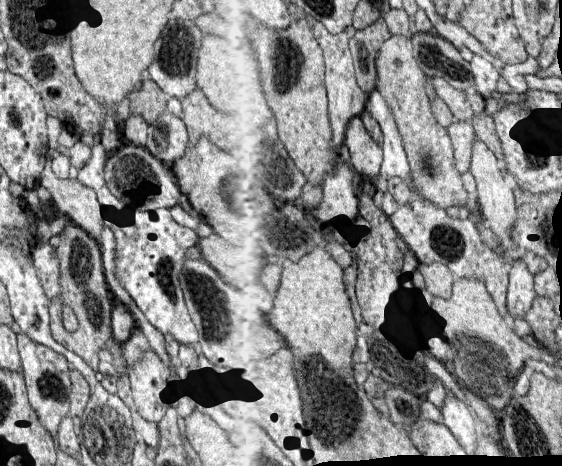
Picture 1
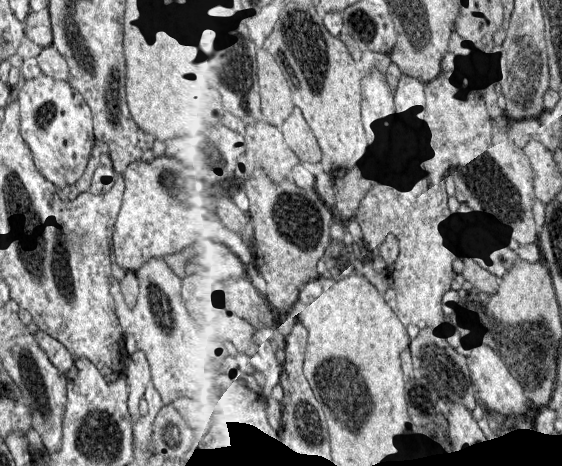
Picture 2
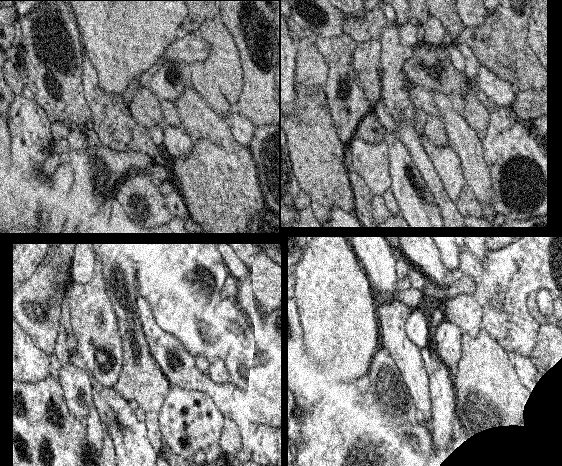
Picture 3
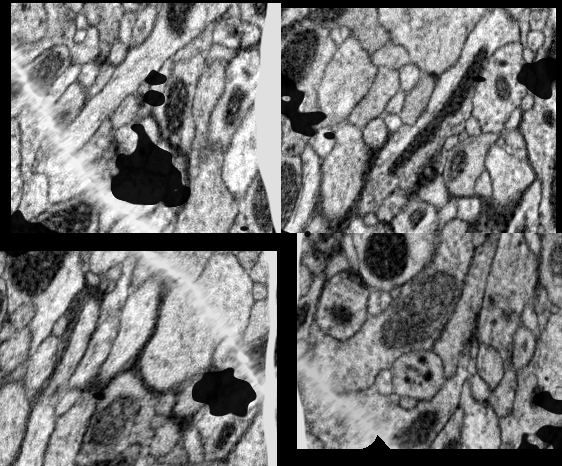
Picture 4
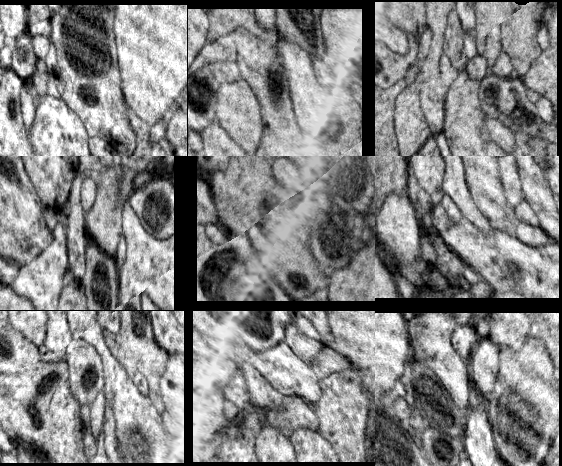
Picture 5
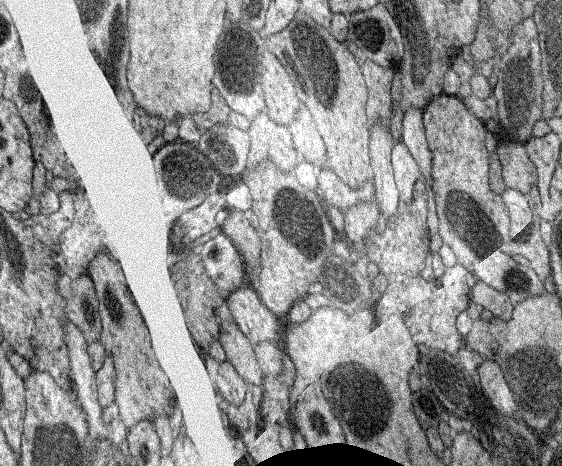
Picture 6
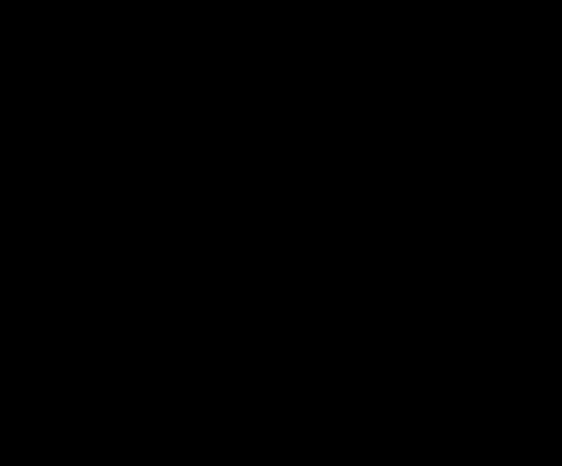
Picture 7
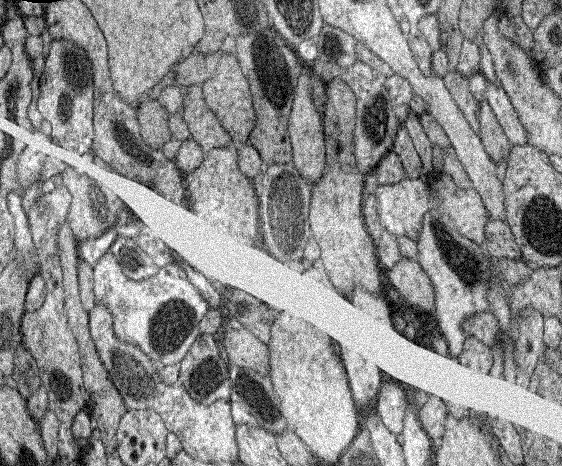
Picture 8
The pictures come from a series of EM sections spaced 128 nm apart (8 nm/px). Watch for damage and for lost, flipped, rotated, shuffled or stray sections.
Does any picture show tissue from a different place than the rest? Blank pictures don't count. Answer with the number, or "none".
none

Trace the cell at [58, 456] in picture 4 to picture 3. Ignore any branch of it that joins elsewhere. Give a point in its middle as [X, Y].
[393, 316]

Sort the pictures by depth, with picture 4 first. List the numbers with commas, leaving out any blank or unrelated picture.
4, 8, 3, 5, 1, 6, 2

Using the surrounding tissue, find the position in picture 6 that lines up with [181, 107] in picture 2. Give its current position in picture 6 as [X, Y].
[188, 98]

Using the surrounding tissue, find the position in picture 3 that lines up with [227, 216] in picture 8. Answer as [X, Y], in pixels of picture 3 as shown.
[213, 196]

